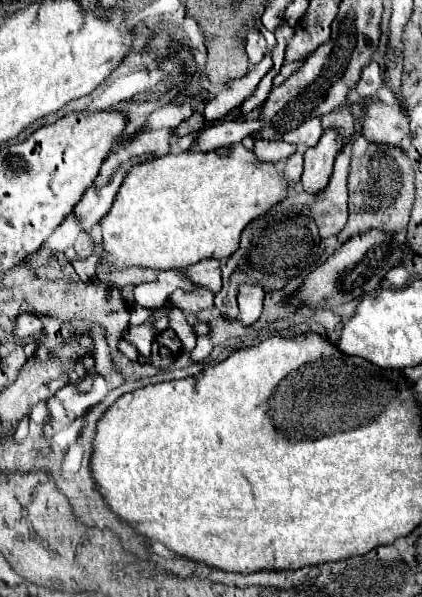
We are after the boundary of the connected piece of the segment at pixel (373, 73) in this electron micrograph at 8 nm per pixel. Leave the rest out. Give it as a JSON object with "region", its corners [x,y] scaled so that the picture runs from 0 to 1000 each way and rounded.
{"region":[[[884,101],[874,111],[860,114],[855,134],[846,137],[846,157],[851,161],[865,161],[865,164],[884,164],[908,147],[908,141],[912,141],[908,111]]]}

